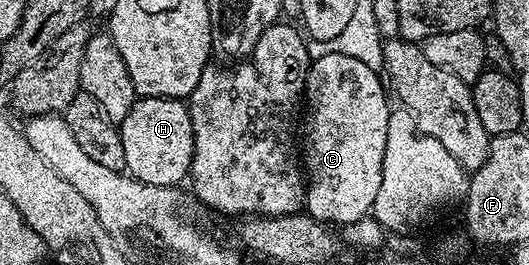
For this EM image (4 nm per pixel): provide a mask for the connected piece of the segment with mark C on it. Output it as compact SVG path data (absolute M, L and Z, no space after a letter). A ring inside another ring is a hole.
M340 54L318 55L307 70L305 106L311 109L311 127L305 142L305 210L319 222L346 224L372 213L392 112L379 77L369 64Z

